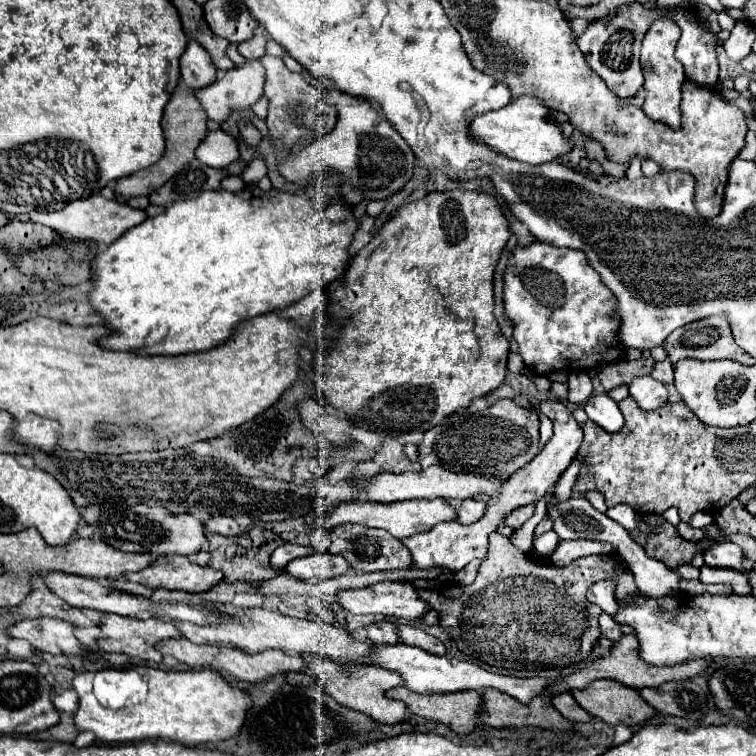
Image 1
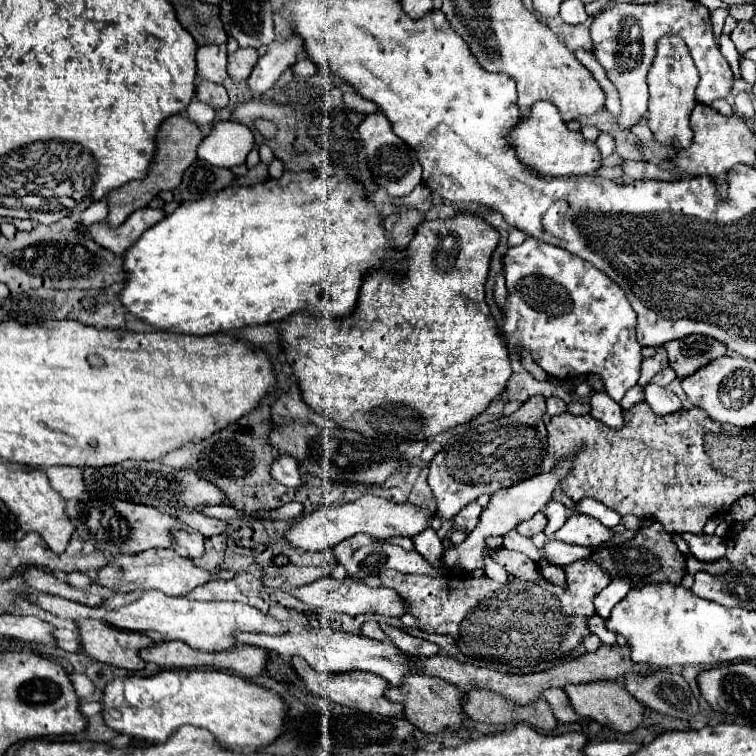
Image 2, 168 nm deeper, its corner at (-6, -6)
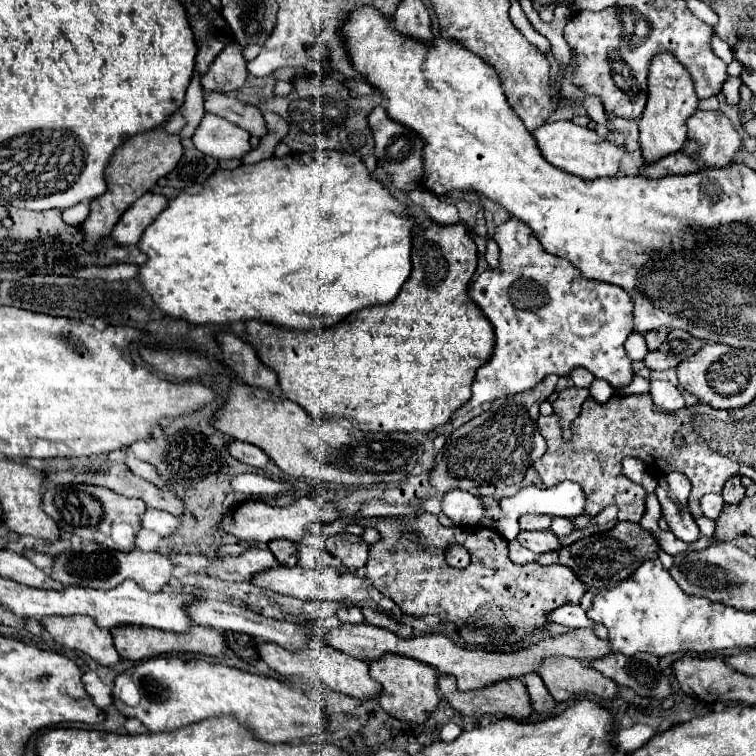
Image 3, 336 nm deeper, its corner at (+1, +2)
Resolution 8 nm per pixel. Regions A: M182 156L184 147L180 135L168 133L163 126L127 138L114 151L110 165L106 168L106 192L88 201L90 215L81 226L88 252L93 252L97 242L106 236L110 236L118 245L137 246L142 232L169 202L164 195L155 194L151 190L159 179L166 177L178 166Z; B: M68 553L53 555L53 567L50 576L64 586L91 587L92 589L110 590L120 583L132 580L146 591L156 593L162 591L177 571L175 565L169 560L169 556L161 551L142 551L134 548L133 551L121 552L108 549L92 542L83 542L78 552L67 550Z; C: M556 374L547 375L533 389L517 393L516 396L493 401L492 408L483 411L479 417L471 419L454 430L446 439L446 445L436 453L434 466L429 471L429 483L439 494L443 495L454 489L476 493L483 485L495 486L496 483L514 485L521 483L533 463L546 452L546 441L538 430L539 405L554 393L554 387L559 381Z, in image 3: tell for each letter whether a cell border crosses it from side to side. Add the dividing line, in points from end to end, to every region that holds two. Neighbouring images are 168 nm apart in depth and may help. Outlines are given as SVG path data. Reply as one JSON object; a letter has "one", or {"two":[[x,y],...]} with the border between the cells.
{"A":{"two":[[150,192],[146,191],[125,209],[111,228],[110,235]]},"B":"one","C":"one"}

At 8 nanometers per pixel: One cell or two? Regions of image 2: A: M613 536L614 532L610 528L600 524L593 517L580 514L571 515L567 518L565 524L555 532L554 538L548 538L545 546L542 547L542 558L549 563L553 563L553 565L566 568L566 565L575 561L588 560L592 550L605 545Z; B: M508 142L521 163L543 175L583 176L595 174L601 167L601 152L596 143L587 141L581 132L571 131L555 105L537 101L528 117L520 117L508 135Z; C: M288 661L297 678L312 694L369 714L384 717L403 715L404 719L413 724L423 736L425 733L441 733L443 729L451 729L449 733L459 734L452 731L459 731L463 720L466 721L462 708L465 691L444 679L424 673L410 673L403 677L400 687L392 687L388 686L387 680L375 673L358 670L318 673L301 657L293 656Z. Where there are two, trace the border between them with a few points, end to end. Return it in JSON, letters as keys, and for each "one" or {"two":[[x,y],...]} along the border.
{"A":{"two":[[553,538],[571,544],[587,546],[592,549]]},"B":"one","C":{"two":[[388,686],[384,691],[384,695],[390,700],[397,701],[403,707],[403,714]]}}

